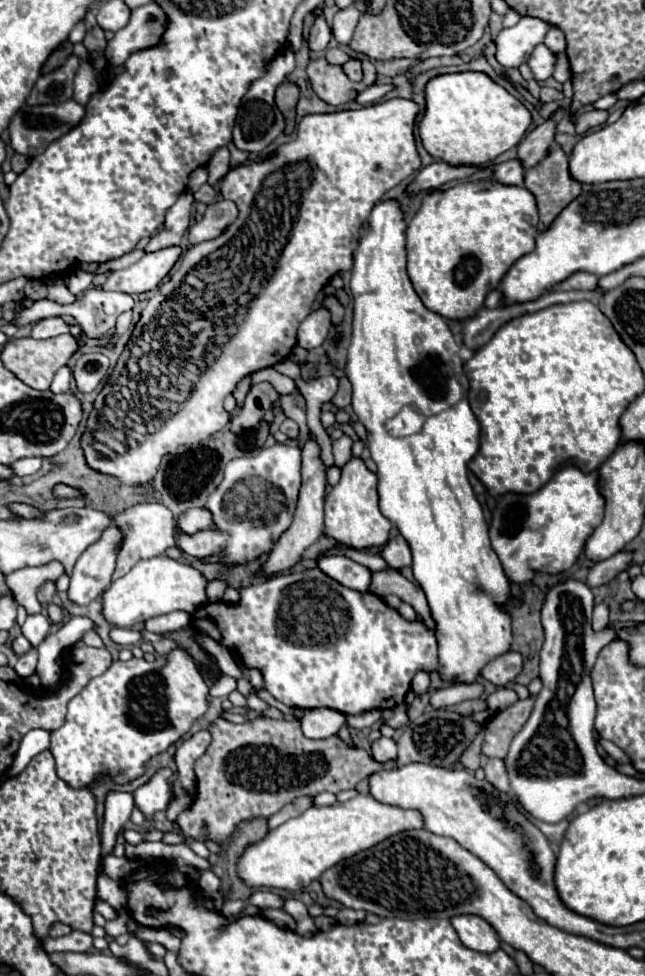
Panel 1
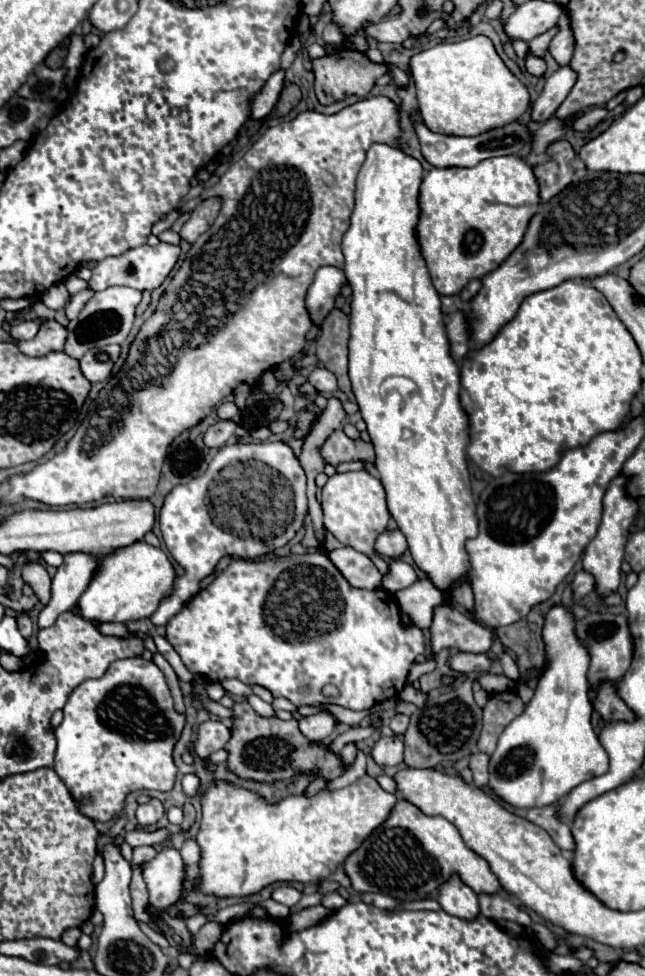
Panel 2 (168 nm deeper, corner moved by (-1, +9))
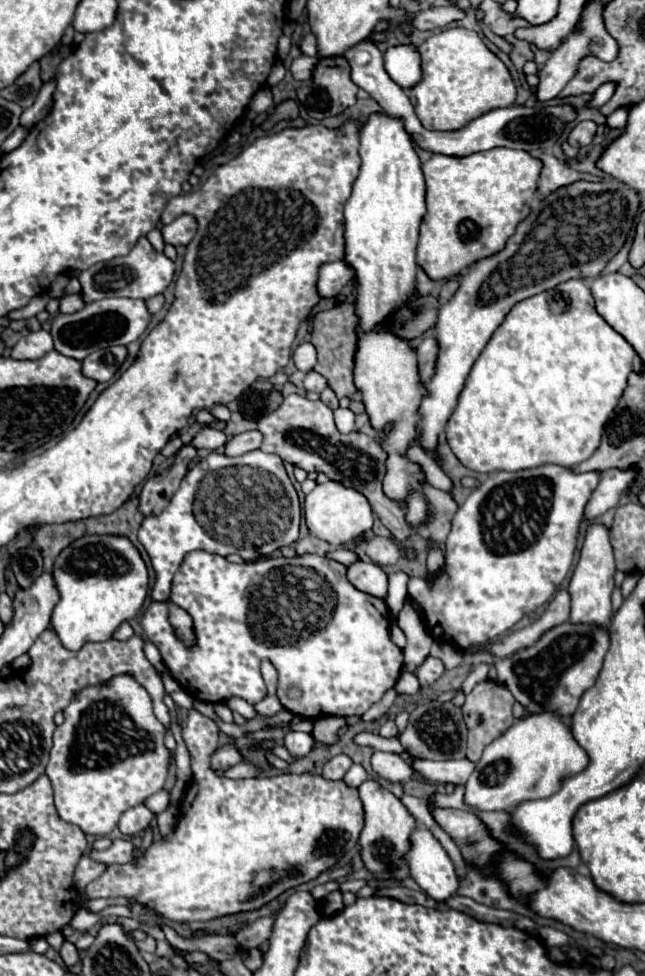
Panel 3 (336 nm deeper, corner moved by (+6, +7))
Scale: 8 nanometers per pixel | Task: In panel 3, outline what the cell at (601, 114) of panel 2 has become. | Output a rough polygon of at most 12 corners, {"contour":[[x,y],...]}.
{"contour":[[581,121],[571,129],[567,141],[573,147],[589,145],[597,125]]}

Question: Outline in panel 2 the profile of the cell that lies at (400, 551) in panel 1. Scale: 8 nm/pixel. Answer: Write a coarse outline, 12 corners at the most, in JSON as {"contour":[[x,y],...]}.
{"contour":[[400,529],[384,531],[376,539],[376,551],[388,559],[408,549]]}

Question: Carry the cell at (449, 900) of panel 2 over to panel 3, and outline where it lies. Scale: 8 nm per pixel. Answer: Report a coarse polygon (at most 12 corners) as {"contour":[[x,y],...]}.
{"contour":[[425,827],[409,841],[411,877],[435,901],[459,879],[441,843]]}

